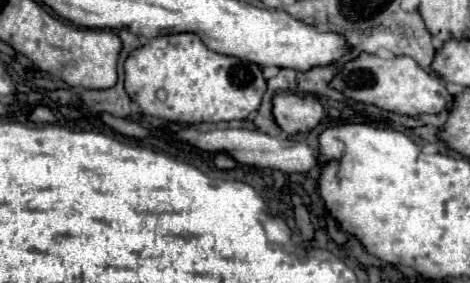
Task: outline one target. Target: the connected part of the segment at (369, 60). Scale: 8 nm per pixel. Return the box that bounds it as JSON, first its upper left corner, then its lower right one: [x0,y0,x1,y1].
[330,53,454,115]

